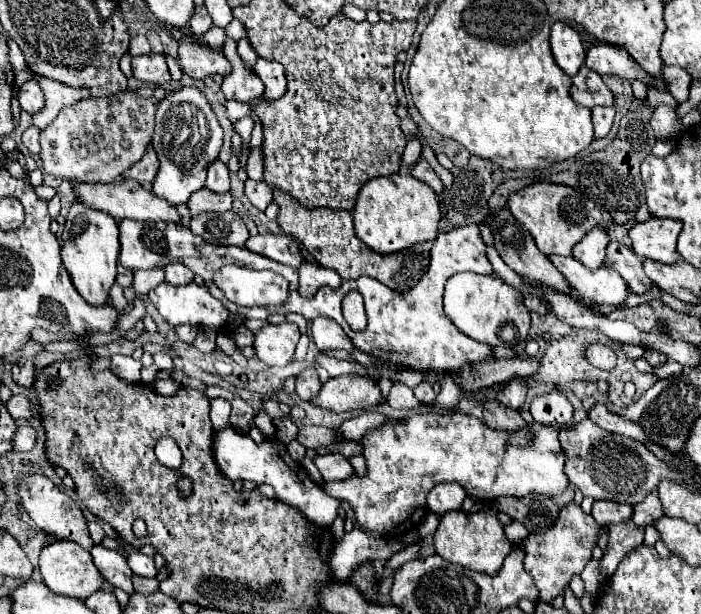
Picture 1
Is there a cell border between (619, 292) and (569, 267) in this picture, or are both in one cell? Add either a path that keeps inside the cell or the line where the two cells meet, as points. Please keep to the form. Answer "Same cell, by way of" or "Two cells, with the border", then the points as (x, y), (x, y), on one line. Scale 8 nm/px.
Same cell, by way of (594, 283)

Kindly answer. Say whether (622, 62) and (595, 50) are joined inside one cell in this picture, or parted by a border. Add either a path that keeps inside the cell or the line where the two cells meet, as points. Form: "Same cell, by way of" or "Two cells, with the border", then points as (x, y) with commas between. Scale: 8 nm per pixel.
Same cell, by way of (609, 53)

